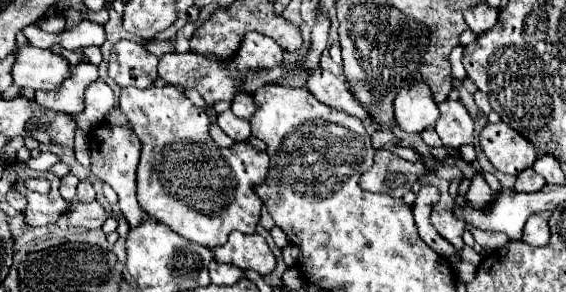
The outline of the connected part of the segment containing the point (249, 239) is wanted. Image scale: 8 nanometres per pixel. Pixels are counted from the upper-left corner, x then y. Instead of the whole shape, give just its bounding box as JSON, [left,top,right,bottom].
[213,234,275,276]

